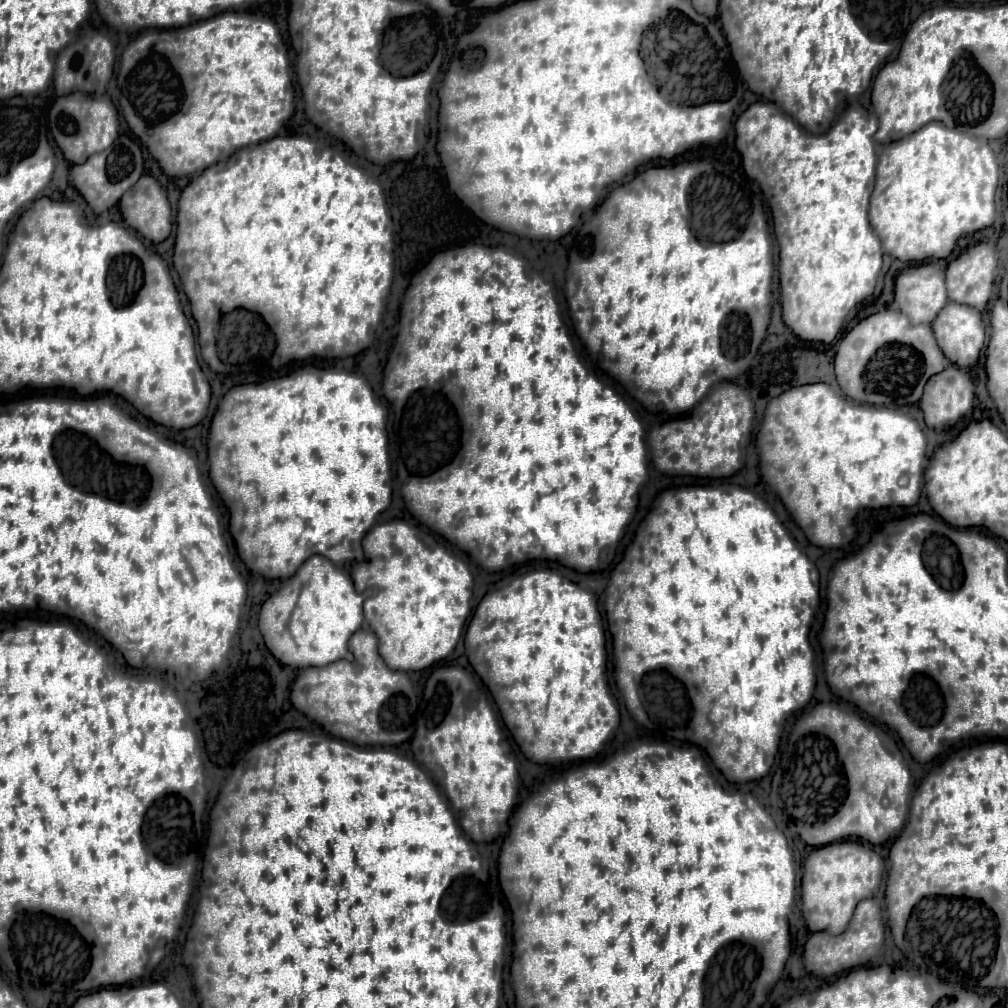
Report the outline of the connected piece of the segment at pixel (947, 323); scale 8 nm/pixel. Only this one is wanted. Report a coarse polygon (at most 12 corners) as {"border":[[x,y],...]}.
{"border":[[948,302],[932,324],[950,364],[970,368],[984,348],[976,308]]}

